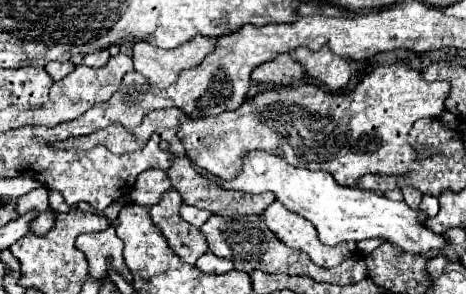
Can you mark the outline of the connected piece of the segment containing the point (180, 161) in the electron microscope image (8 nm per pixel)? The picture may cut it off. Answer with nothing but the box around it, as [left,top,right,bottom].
[166,156,274,216]

